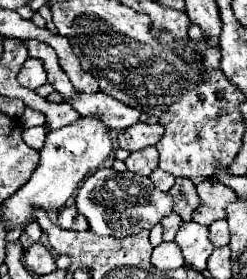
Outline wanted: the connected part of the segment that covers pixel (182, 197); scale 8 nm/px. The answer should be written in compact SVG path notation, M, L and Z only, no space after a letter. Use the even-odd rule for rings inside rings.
M178 178L176 184L170 188L170 196L174 198L174 212L182 220L192 220L194 208L198 208L198 194L192 180Z

